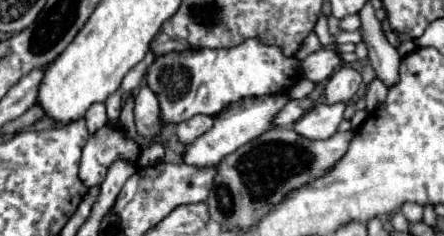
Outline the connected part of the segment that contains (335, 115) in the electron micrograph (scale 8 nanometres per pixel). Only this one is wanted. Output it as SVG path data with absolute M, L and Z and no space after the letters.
M321 103L311 107L297 123L295 131L307 139L329 139L331 135L337 133L337 125L343 119L347 103Z

